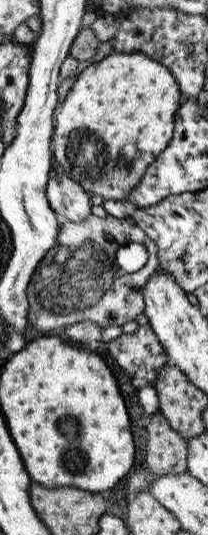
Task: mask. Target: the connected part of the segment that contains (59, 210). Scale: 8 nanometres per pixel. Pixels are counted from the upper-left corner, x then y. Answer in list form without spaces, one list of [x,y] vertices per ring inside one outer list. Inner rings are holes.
[[[53,171],[47,181],[45,194],[51,212],[54,212],[59,220],[78,223],[91,215],[91,205],[89,203],[90,195],[81,189],[77,181],[74,181],[67,173],[64,173],[63,171]]]

